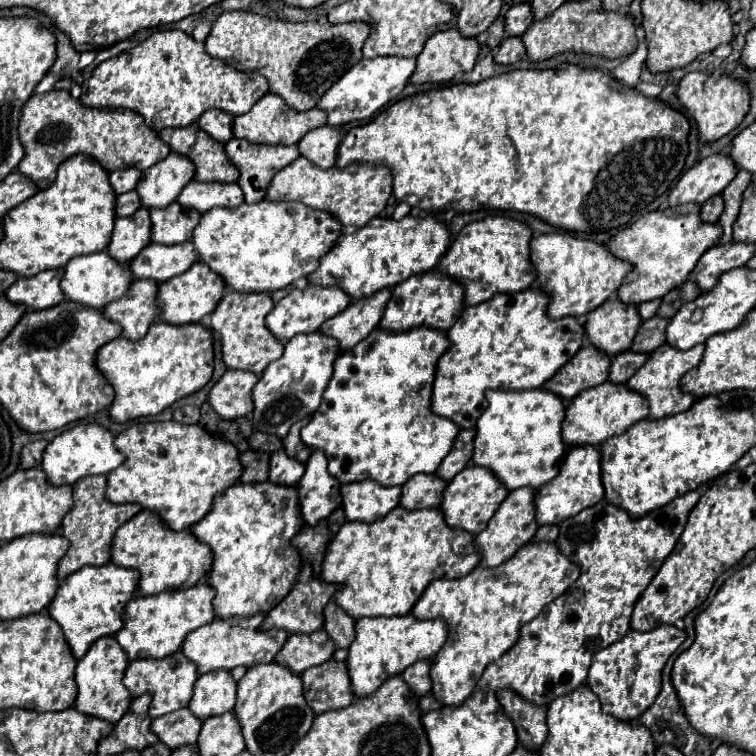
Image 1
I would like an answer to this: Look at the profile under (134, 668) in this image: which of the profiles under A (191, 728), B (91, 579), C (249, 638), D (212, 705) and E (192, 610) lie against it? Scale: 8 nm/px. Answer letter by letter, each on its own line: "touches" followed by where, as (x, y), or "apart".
A: touches (169, 713)
B: apart
C: touches (190, 660)
D: touches (193, 690)
E: touches (155, 658)

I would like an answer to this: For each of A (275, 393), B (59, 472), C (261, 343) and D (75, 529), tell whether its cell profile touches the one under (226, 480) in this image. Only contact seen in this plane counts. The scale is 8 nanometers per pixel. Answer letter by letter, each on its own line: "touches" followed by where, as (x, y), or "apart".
A: apart
B: touches (120, 453)
C: apart
D: touches (118, 503)

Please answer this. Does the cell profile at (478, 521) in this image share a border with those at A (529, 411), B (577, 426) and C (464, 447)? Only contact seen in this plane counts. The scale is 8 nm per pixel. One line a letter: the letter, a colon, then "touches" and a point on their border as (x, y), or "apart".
A: touches (493, 474)
B: apart
C: touches (458, 472)

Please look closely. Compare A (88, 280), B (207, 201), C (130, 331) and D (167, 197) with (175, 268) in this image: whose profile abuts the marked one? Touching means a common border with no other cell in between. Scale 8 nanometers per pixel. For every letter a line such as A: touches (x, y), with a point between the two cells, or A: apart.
A: touches (129, 271)
B: apart
C: touches (147, 278)
D: apart

